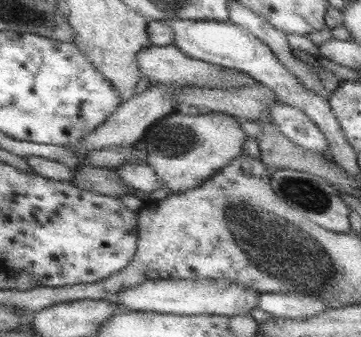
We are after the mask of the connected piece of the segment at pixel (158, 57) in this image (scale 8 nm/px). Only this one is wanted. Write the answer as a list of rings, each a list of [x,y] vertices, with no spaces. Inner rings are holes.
[[[152,44],[150,47],[143,48],[137,53],[137,62],[142,76],[149,78],[152,83],[183,83],[191,84],[190,86],[229,90],[231,88],[253,86],[252,84],[257,81],[249,74],[238,69],[225,68],[204,60],[191,58],[174,44],[169,46],[155,46]]]

